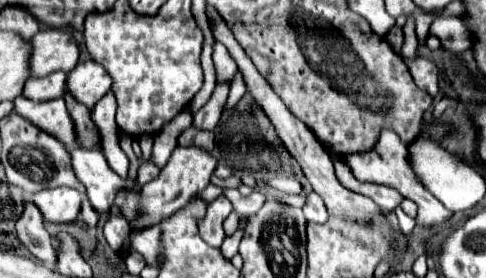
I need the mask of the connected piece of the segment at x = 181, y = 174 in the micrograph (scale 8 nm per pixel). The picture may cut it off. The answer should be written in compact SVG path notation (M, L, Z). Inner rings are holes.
M178 145L174 149L174 153L170 155L166 167L160 171L160 175L154 181L150 181L142 187L142 207L146 209L146 217L142 217L142 221L136 221L132 225L132 229L142 229L142 227L156 225L162 219L174 215L178 209L182 209L190 201L190 197L194 193L208 187L214 169L216 169L216 159L214 159L212 153L206 153L204 149Z

